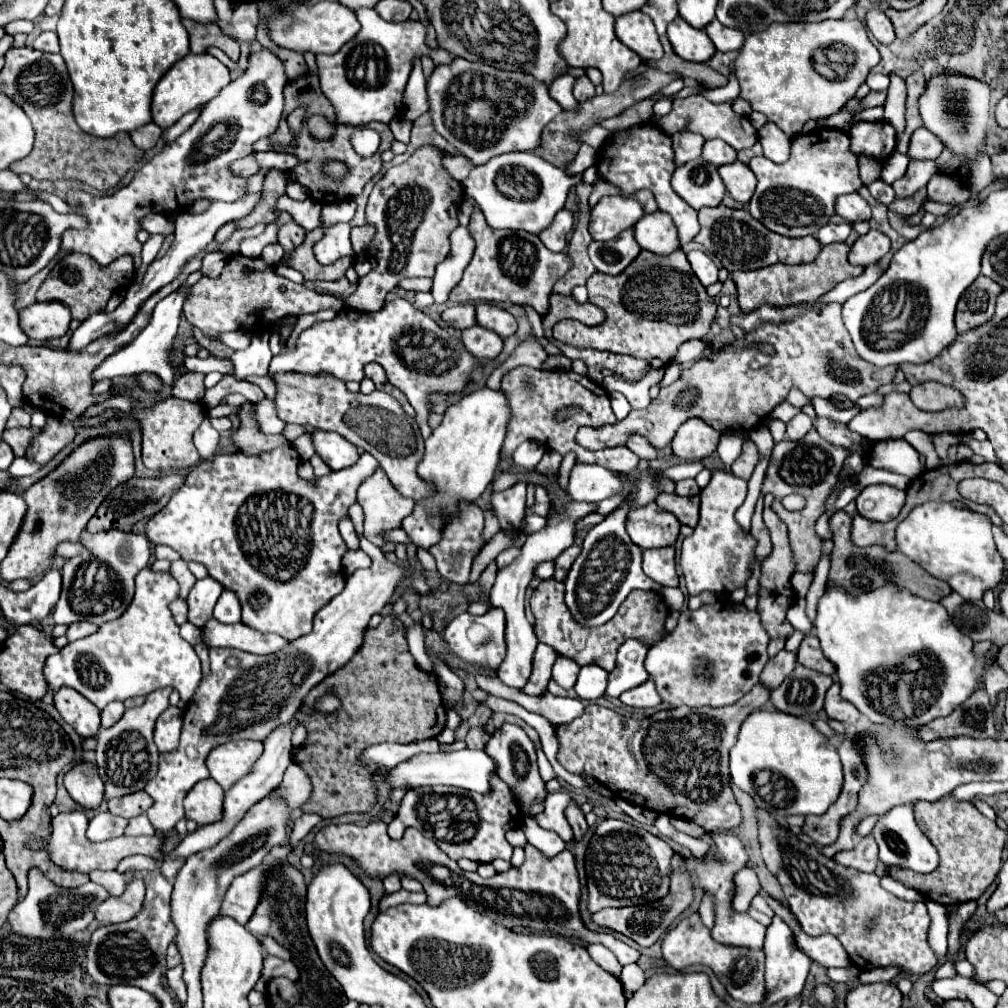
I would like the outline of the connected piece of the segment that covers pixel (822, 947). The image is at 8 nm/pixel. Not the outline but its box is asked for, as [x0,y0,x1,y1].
[761,891,851,967]

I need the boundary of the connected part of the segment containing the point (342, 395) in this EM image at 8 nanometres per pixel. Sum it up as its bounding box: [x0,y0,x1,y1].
[271,373,435,501]

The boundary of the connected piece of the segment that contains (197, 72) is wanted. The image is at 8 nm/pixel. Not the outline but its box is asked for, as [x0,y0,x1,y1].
[151,53,229,129]

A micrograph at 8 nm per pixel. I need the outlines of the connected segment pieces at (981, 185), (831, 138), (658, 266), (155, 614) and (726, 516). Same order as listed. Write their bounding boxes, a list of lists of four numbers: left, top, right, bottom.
[[919,75,995,191],[749,127,863,237],[553,249,717,367],[45,565,201,709],[679,471,755,595]]

